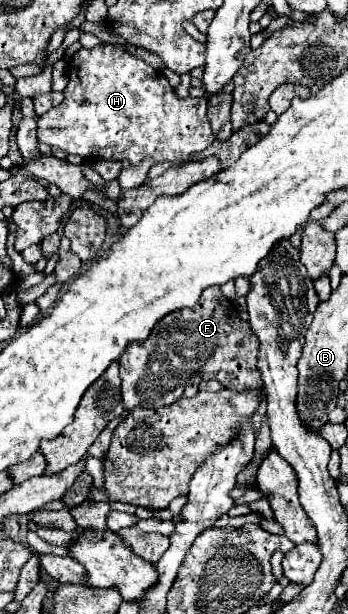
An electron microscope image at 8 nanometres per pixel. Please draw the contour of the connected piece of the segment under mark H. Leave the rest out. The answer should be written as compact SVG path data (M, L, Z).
M97 46L97 48L81 48L71 58L69 84L63 90L65 100L39 116L37 120L37 138L49 146L57 146L67 154L79 154L83 158L105 158L105 160L129 160L131 164L141 162L145 156L153 156L155 162L171 160L183 162L193 152L205 150L213 140L213 132L207 120L207 98L177 98L175 90L163 76L147 62L129 56L121 48Z

